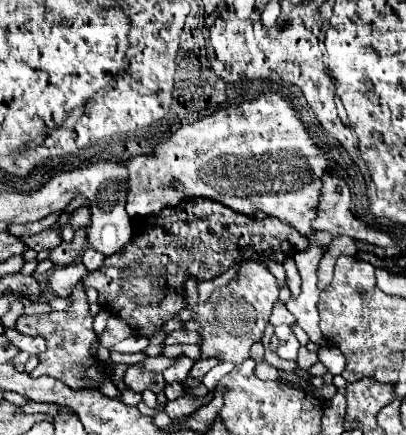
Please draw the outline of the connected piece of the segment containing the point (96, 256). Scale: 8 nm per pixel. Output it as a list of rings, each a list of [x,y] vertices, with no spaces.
[[[87,247],[87,249],[83,251],[83,255],[81,255],[81,263],[87,267],[87,271],[95,271],[97,267],[101,267],[103,259],[105,259],[105,257],[103,257],[99,251],[93,251],[91,247]]]

